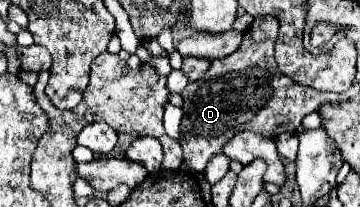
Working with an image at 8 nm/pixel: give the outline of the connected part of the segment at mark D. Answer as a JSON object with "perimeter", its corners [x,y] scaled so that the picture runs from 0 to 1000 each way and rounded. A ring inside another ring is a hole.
{"perimeter":[[[708,82],[703,121],[675,159],[669,227],[619,285],[597,285],[564,382],[525,401],[503,440],[508,575],[497,623],[519,816],[564,836],[575,778],[614,739],[625,691],[664,633],[703,633],[747,671],[792,633],[819,643],[847,556],[886,536],[903,488],[919,488],[908,449],[825,411],[769,333],[758,271],[772,145],[764,82]],[[731,401],[753,411],[758,440],[731,440]]]}

